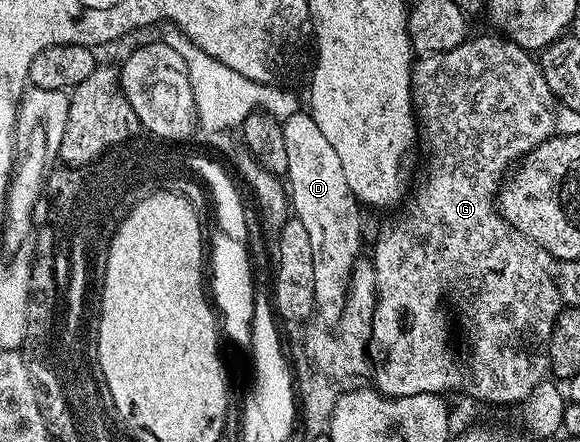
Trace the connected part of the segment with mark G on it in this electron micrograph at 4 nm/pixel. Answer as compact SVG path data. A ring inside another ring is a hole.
M493 34L494 36L475 36L471 35L462 44L456 46L455 49L444 50L442 53L428 53L426 55L419 55L414 61L414 67L411 68L412 86L410 87L410 98L414 102L414 114L418 121L418 134L420 137L420 144L426 147L426 173L422 176L422 181L414 188L414 193L409 193L408 199L405 201L404 207L401 209L402 220L390 220L378 232L378 241L374 244L374 256L372 255L372 263L374 265L374 273L376 274L376 290L378 291L378 305L375 306L374 317L371 320L370 339L368 341L368 356L372 361L372 372L374 368L374 381L373 387L381 392L384 396L411 396L412 394L428 394L433 392L435 394L447 394L453 388L463 388L468 395L474 400L483 400L486 404L515 404L521 405L523 402L529 400L530 396L536 390L536 386L540 386L540 382L547 379L550 372L550 339L552 338L552 330L554 323L560 313L564 311L564 305L560 298L560 290L558 289L558 282L556 279L556 261L554 257L548 254L548 250L544 250L540 246L536 246L536 242L532 242L532 238L528 238L524 234L520 234L520 230L516 230L511 226L502 213L498 211L498 190L502 187L504 181L507 179L508 173L511 171L512 166L517 165L522 157L528 155L532 150L536 150L536 146L540 146L540 142L547 140L549 136L555 135L556 132L556 99L555 96L548 88L548 83L545 82L544 74L541 73L541 66L539 61L535 59L531 53L522 48L515 40L506 39L505 35ZM459 288L462 291L462 332L466 335L466 349L462 352L462 361L458 361L458 352L450 345L450 328L446 325L446 312L442 309L442 299L445 298L449 292L454 292Z

